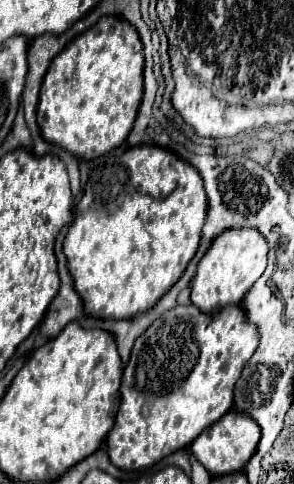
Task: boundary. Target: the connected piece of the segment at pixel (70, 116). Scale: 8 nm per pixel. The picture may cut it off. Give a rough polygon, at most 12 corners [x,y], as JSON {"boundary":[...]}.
{"boundary":[[103,17],[49,65],[45,141],[119,147],[143,97],[143,43]]}

